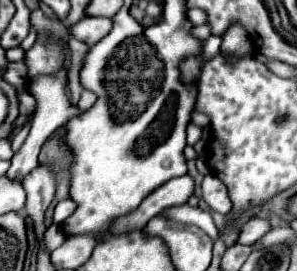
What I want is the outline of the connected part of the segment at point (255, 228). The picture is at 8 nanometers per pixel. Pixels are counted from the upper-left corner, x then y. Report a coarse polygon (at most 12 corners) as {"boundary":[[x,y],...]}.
{"boundary":[[251,217],[237,243],[253,245],[271,231],[269,219]]}

